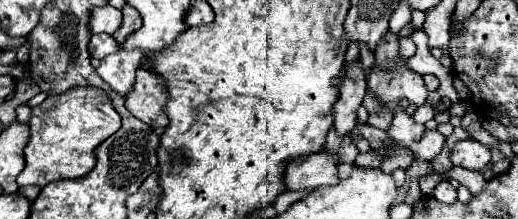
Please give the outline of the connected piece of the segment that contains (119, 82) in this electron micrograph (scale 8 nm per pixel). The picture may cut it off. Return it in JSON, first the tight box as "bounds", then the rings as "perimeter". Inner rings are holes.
{"bounds":[96,49,142,95],"perimeter":[[[120,49],[102,59],[100,67],[96,69],[98,75],[120,95],[126,95],[132,89],[132,79],[136,69],[142,65],[142,51],[140,49]]]}

